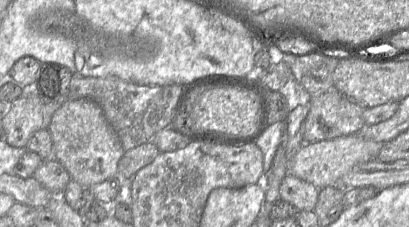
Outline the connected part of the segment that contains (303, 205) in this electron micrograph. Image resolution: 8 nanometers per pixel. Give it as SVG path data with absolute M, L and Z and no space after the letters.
M291 174L285 176L279 188L280 199L297 210L314 211L319 188Z

